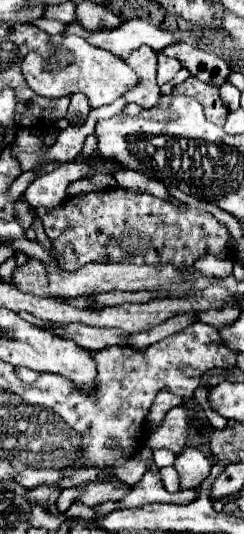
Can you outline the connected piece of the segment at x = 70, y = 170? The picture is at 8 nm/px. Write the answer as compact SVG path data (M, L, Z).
M79 160L65 163L52 173L34 181L24 191L24 197L34 209L36 207L56 209L70 197L66 191L68 185L72 181L87 177L90 167L91 164L88 165L87 162L80 162Z

